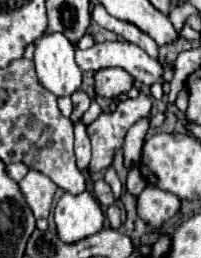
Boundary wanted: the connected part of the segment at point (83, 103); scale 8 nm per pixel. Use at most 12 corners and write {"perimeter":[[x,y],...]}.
{"perimeter":[[77,90],[73,98],[71,122],[87,112],[91,100],[85,92]]}

